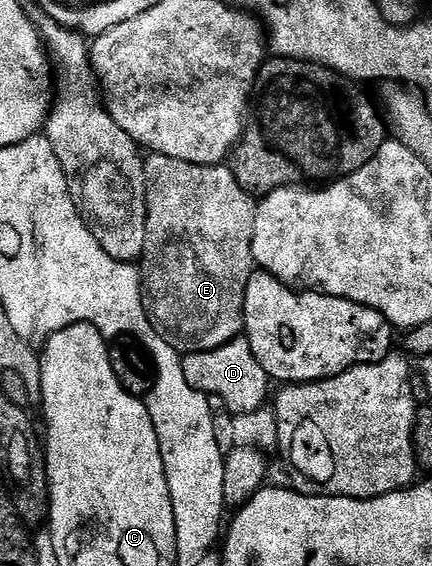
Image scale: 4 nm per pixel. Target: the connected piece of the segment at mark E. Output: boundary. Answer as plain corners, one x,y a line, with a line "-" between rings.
151,155
146,162
146,181
148,182
148,244
154,248
154,257
150,260
150,269
144,272
144,288
148,293
148,311
159,332
165,336
166,341
178,349
179,353
189,354
192,352
211,352
217,348
223,348
225,344
231,344
243,335
246,326
246,291
248,282
254,276
256,265
252,246
258,209
256,200
251,193
242,187
242,183
234,177
233,171
222,164
193,164
192,162
180,162
176,158
167,156

